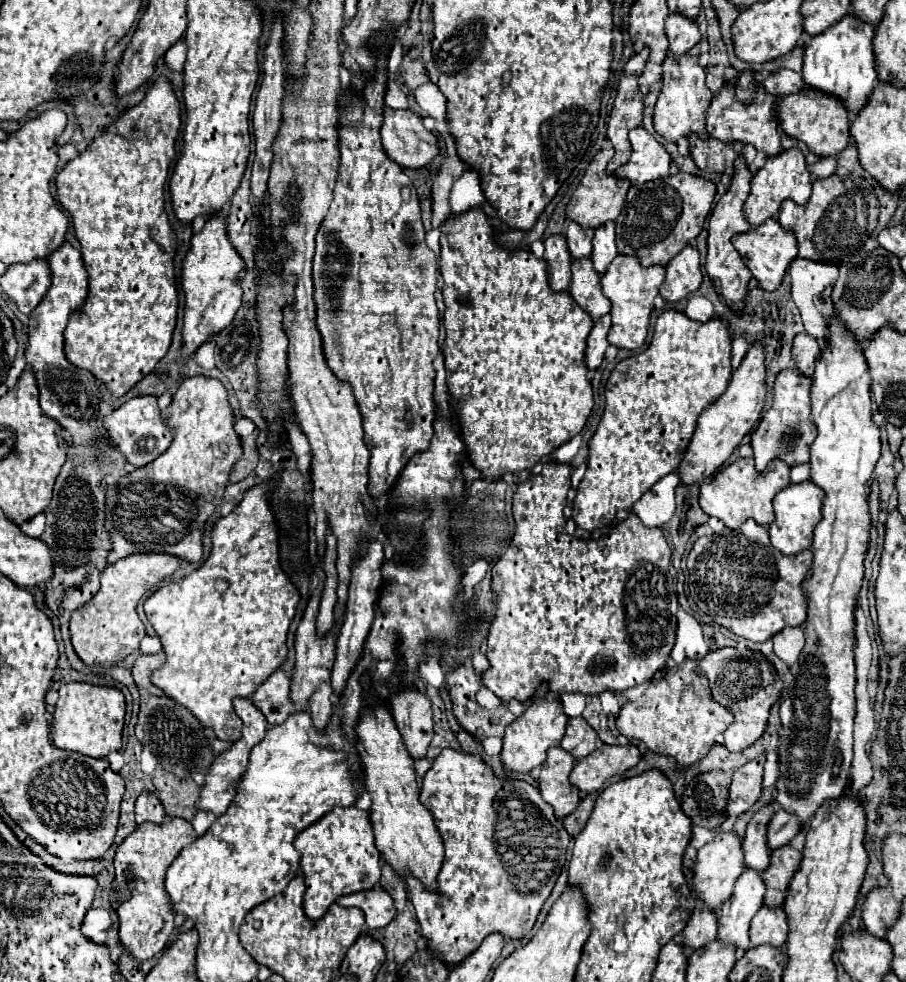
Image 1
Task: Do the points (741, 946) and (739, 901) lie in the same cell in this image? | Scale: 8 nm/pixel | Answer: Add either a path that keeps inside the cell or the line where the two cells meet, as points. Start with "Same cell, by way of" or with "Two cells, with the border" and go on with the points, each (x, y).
Same cell, by way of (731, 930)

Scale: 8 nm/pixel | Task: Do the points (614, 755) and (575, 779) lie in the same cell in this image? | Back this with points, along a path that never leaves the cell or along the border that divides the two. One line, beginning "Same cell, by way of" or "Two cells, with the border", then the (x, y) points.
Same cell, by way of (615, 763), (597, 781)

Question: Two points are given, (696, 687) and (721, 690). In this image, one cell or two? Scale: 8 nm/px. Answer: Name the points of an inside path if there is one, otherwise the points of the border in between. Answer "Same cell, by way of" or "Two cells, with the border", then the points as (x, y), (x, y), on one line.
Two cells, with the border (697, 659), (698, 674), (704, 675), (707, 678), (710, 694), (713, 696), (714, 702), (719, 702), (734, 715), (734, 721), (724, 733)

